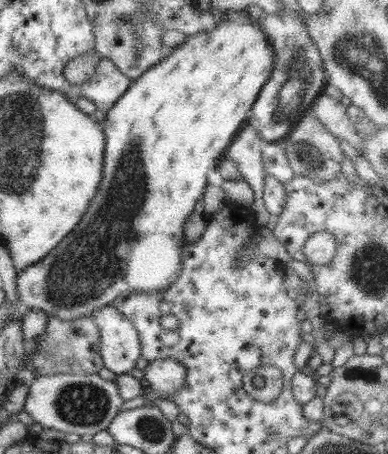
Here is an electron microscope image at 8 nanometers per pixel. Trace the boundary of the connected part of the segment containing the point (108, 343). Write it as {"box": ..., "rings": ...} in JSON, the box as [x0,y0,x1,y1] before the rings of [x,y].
{"box":[93,304,141,376],"rings":[[[109,304],[93,311],[100,332],[103,366],[117,376],[130,374],[141,358],[141,339],[132,322]]]}

